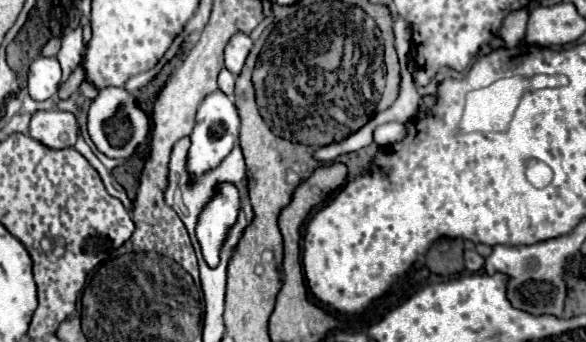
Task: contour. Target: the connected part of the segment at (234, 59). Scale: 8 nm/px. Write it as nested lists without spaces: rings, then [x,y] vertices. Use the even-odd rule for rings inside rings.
[[[238,32],[236,36],[232,36],[232,40],[228,42],[226,50],[224,50],[224,60],[226,60],[226,68],[232,74],[238,74],[246,62],[246,56],[250,54],[252,48],[252,38],[244,32]]]

